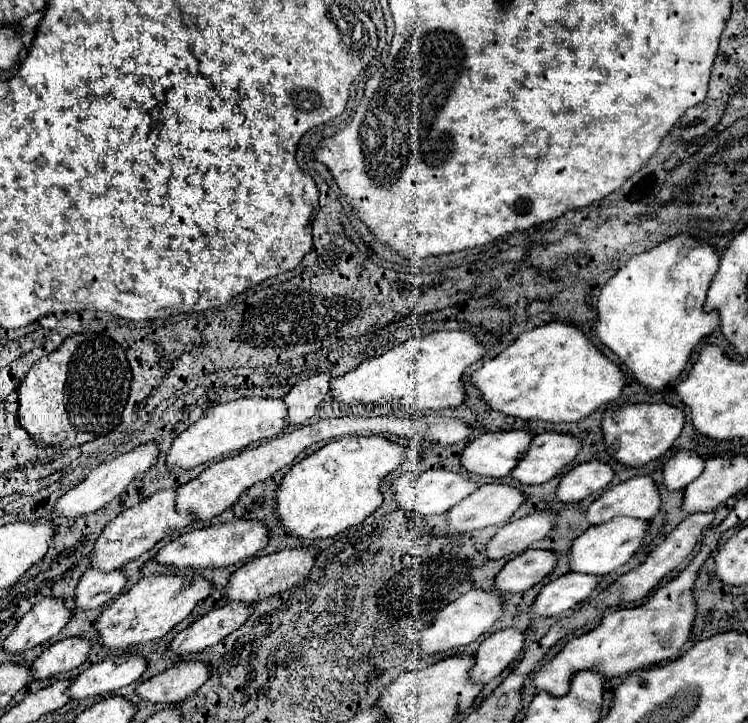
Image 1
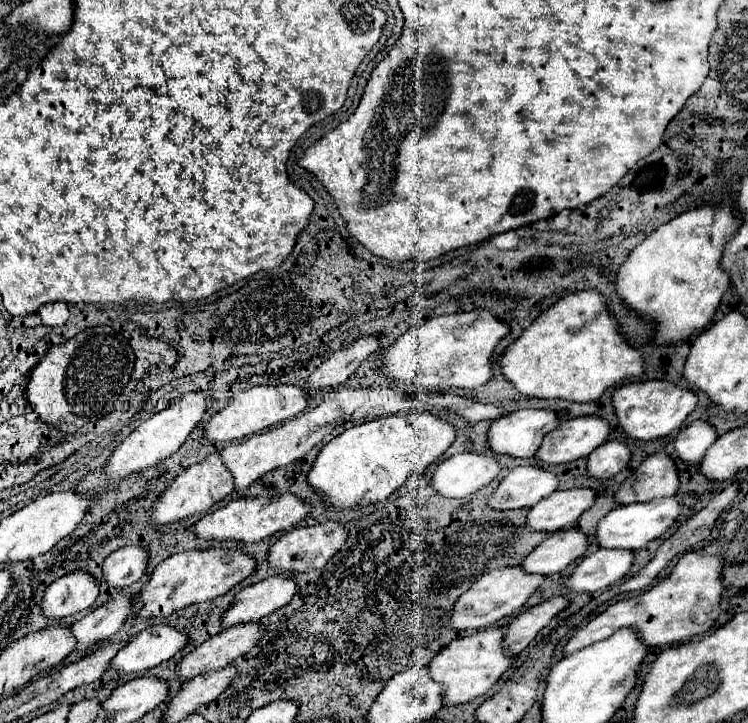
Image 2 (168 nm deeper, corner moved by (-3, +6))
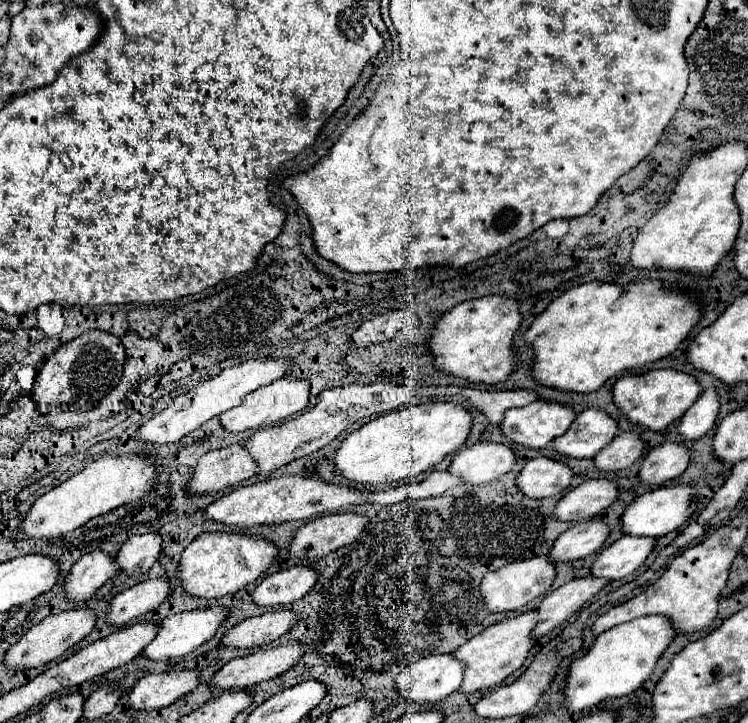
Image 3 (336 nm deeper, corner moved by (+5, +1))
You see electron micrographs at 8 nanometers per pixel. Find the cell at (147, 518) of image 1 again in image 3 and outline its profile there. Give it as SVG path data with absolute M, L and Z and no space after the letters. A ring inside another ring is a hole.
M234 443L224 449L208 451L204 461L198 461L196 473L188 485L188 493L202 495L208 491L222 491L254 477L256 473L258 463L254 463L254 457L250 457L244 443Z

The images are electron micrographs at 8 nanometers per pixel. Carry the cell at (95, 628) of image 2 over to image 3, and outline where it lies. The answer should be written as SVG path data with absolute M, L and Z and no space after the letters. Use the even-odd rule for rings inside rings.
M168 577L140 581L114 597L114 601L110 603L108 621L112 621L114 625L126 625L130 619L158 609L170 593L172 585Z

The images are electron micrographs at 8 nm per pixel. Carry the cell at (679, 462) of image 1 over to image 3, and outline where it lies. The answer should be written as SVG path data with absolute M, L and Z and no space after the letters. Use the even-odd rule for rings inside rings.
M704 389L698 401L682 415L680 433L686 441L694 441L704 437L712 427L720 411L720 395L716 389Z

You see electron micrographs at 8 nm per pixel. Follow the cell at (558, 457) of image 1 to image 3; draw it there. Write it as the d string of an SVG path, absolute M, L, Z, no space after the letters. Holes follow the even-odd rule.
M598 409L580 413L568 431L552 441L552 447L564 457L592 459L618 433L618 421Z

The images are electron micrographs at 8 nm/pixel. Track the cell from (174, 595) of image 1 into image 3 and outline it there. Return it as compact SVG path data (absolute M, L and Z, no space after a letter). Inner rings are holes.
M202 533L198 535L182 553L180 575L182 587L194 595L204 599L224 597L236 593L238 589L254 583L262 577L268 567L274 563L278 555L278 547L268 539L248 535L248 533Z

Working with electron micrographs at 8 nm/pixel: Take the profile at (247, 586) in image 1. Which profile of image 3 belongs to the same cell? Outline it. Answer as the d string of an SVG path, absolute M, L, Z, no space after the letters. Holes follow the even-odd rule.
M336 513L324 515L302 525L290 543L290 555L302 563L314 563L356 537L368 527L370 519L362 513Z

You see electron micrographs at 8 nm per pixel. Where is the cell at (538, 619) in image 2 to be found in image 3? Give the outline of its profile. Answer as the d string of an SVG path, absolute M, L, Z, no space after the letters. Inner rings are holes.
M584 575L568 581L566 585L546 595L544 601L538 605L538 627L534 631L534 637L542 637L554 627L562 625L586 601L598 595L608 583L610 583L608 579L596 579L592 575Z

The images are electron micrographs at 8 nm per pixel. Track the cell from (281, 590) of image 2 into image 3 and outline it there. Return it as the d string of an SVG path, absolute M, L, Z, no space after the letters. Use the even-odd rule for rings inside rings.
M310 565L286 567L266 577L252 593L260 607L278 607L302 599L318 581L318 571Z

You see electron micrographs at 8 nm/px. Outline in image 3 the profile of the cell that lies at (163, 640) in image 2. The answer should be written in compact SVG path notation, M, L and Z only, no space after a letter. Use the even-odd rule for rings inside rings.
M204 607L204 609L194 609L194 611L184 611L184 613L176 613L166 617L160 623L160 631L156 635L156 639L144 649L144 657L160 661L160 659L176 659L176 657L184 657L188 653L192 653L196 647L200 647L202 643L210 641L218 627L228 619L230 615L230 607Z

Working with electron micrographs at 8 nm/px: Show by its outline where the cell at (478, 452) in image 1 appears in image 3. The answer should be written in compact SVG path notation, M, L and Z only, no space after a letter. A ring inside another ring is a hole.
M538 399L526 407L512 407L506 411L502 431L516 445L542 449L552 439L560 437L576 415L578 413L568 405Z

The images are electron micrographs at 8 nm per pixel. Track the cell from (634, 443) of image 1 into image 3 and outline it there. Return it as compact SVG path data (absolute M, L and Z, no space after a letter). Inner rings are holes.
M652 369L642 375L624 375L614 383L614 403L632 423L644 425L652 431L666 429L672 421L680 419L686 409L700 397L698 381L676 369Z

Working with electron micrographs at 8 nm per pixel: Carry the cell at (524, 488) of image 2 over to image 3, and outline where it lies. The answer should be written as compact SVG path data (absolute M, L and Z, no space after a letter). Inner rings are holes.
M534 457L528 459L518 475L518 489L532 499L554 497L572 485L574 471L556 459Z

